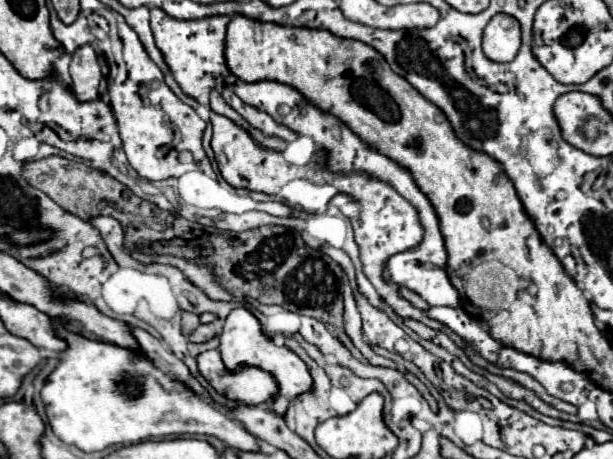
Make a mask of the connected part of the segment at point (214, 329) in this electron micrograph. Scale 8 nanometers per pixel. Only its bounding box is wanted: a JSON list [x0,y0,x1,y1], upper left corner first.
[188,320,222,344]

